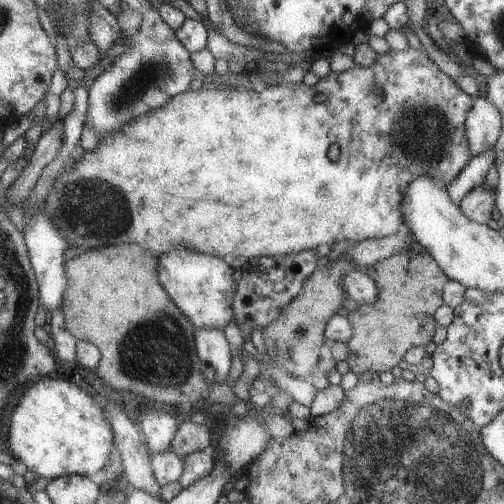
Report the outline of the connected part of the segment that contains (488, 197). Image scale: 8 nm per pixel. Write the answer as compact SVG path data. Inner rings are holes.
M487 182L475 187L462 200L464 213L475 222L487 224L498 204L498 194L495 188L488 187Z

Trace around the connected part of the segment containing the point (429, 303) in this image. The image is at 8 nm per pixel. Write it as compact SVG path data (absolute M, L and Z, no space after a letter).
M403 249L401 252L379 261L377 264L367 268L366 273L377 283L380 290L380 297L374 305L360 305L357 310L349 313L348 319L353 323L354 335L348 342L347 362L349 370L357 376L366 372L380 373L386 370L393 370L395 366L403 361L403 356L413 346L427 346L434 340L438 322L435 313L446 303L444 290L449 284L450 278L443 272L442 267L433 255L428 252L417 253L412 249Z

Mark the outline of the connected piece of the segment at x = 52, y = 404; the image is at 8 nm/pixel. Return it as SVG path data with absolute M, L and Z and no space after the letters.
M59 375L41 378L27 389L11 414L8 436L13 455L29 470L49 482L65 475L88 475L99 472L109 462L111 450L116 446L114 426L109 421L106 410L97 406L93 396L87 394L83 388Z

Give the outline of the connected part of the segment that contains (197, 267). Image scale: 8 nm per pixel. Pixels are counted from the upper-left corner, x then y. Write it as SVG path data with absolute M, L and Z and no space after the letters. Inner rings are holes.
M181 249L162 255L159 257L158 264L159 278L163 286L179 308L193 321L197 330L223 329L227 328L229 322L235 322L234 300L238 292L238 282L235 282L235 276L233 276L235 267L227 264L221 257Z

